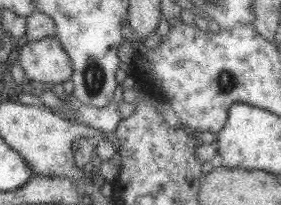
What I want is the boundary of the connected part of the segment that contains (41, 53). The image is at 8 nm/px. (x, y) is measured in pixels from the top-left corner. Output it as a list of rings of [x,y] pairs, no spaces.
[[[55,36],[37,41],[21,41],[17,51],[17,62],[23,69],[26,81],[55,86],[70,80],[71,61]]]

